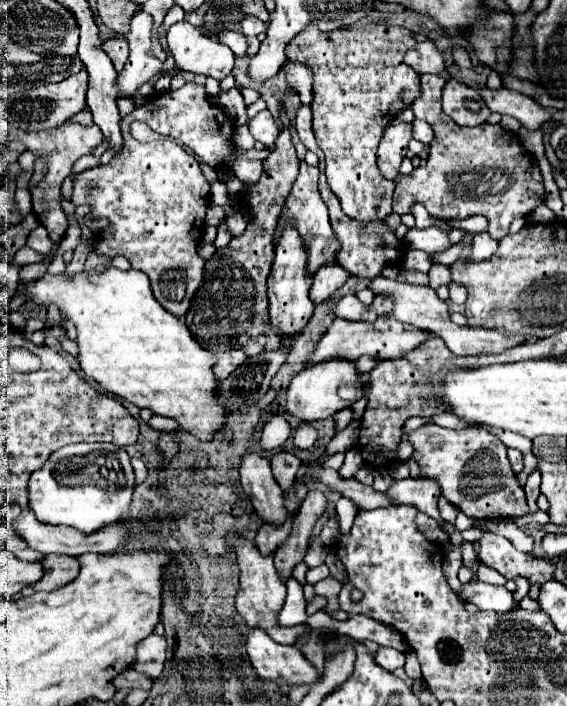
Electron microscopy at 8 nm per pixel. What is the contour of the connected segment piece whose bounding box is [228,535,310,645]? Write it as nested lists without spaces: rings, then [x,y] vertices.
[[[230,535],[228,543],[234,545],[236,555],[238,555],[238,567],[240,567],[240,589],[236,595],[236,611],[244,617],[246,625],[250,629],[264,629],[276,643],[282,645],[294,645],[304,633],[310,633],[308,625],[300,625],[298,629],[290,629],[290,627],[278,627],[278,611],[282,609],[282,603],[286,599],[286,585],[280,581],[272,555],[262,557],[260,551],[256,549],[256,545],[252,541],[246,541],[244,537],[236,537]]]

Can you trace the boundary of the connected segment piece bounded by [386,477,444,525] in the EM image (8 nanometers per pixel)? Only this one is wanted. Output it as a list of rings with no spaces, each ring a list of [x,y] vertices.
[[[408,477],[408,479],[396,481],[386,493],[388,493],[388,497],[396,499],[402,505],[418,507],[418,511],[430,515],[439,525],[444,525],[444,520],[438,510],[440,487],[438,487],[438,483],[434,483],[434,479]]]

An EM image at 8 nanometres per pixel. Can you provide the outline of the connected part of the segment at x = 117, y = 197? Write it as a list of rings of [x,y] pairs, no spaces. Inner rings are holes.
[[[158,139],[152,143],[136,141],[136,153],[124,147],[124,151],[108,165],[96,165],[78,173],[72,187],[72,203],[88,205],[94,219],[110,219],[110,227],[98,231],[96,235],[96,241],[92,245],[94,253],[110,259],[116,255],[126,257],[132,263],[132,269],[138,269],[148,275],[156,301],[172,315],[182,317],[186,315],[186,309],[190,309],[190,303],[198,287],[202,285],[204,259],[198,255],[198,245],[204,233],[204,217],[210,203],[208,191],[210,183],[202,175],[196,157],[172,139]],[[86,181],[94,181],[94,189],[90,193],[86,189]]]

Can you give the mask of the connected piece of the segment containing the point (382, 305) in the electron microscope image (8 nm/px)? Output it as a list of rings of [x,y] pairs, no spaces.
[[[376,295],[374,303],[370,305],[378,315],[386,315],[390,313],[390,307],[394,307],[394,303],[390,303],[390,299],[386,299],[386,295]]]

